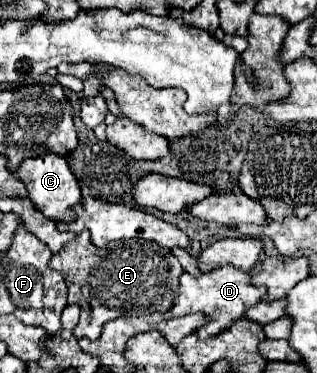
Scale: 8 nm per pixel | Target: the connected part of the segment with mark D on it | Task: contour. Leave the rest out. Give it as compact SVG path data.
M220 266L202 276L192 276L192 274L184 272L180 278L180 294L176 298L174 308L168 312L168 316L182 316L182 314L194 314L194 312L208 314L210 322L206 326L202 326L196 334L200 338L216 336L222 330L226 330L230 326L230 322L242 318L246 314L246 310L256 306L262 300L262 296L266 294L266 290L258 290L250 282L250 278L252 278L252 274L242 272L234 266Z

